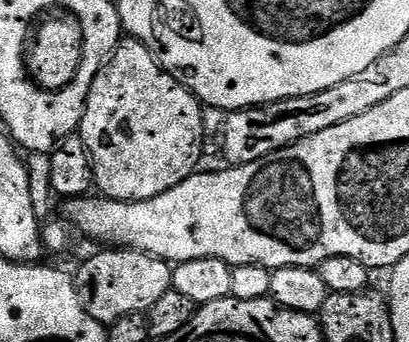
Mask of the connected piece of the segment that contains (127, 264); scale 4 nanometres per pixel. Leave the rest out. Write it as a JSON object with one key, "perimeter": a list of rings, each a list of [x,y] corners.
{"perimeter":[[[99,249],[96,255],[91,255],[79,267],[79,272],[74,272],[77,297],[81,297],[81,305],[89,317],[93,317],[99,323],[110,325],[116,323],[121,317],[141,315],[147,312],[165,292],[172,290],[171,272],[172,264],[166,259],[159,259],[156,255],[150,255],[144,251],[132,251],[130,249]]]}

